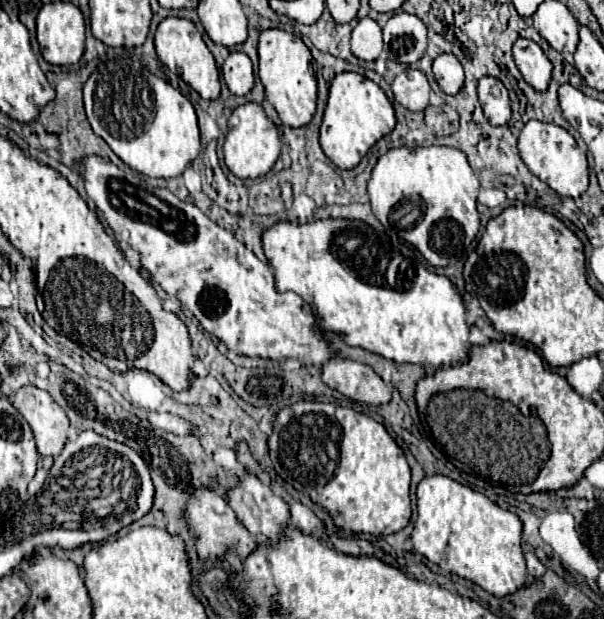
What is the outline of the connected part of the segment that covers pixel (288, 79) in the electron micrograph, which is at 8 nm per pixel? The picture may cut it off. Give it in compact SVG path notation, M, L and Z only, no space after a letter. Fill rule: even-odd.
M264 29L258 37L258 57L258 75L266 89L266 99L278 111L282 123L290 127L308 125L316 111L316 73L310 49L294 33L284 29Z

